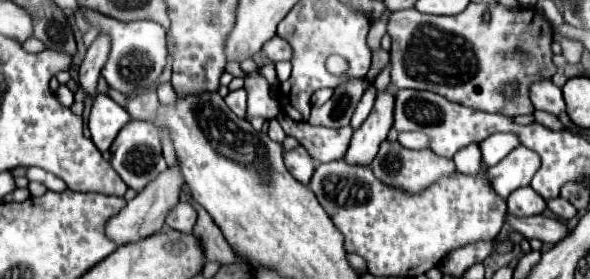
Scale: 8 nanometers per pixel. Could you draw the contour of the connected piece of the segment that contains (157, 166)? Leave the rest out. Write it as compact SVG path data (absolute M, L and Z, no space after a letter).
M128 121L118 137L114 139L112 147L110 147L110 163L114 167L114 171L122 177L122 181L136 189L136 191L142 191L152 179L156 179L156 175L160 175L164 169L166 169L166 163L164 163L164 157L162 157L162 147L160 147L160 131L156 129L156 125L152 121Z

